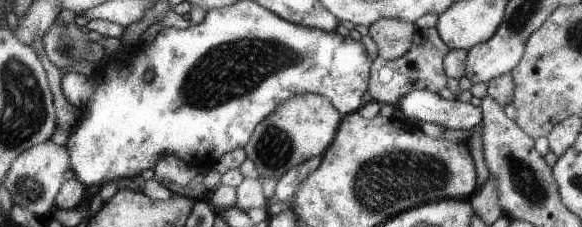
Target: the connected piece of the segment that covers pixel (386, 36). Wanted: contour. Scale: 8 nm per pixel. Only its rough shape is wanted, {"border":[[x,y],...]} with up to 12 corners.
{"border":[[381,18],[368,28],[386,61],[409,52],[417,29],[401,18]]}

